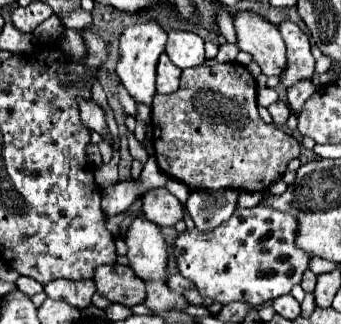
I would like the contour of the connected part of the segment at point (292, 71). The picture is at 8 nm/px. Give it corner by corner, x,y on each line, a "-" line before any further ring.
282,22
278,24
278,32
282,34
282,40
286,42
286,66
280,74
280,82
284,88
294,86
300,80
314,76
314,56
310,52
310,40
308,36
294,24
294,22

